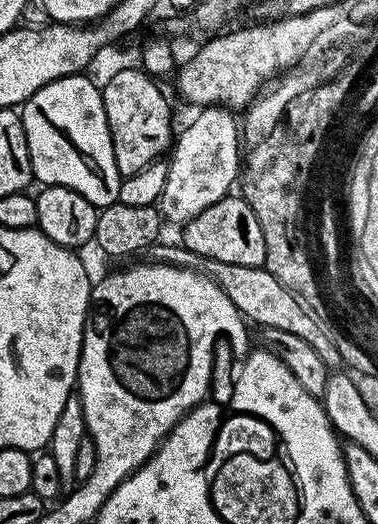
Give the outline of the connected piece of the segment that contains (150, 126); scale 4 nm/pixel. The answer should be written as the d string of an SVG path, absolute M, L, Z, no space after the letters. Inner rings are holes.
M137 67L134 68L120 69L106 85L103 83L100 88L104 110L108 118L108 126L112 134L116 166L123 178L136 175L138 171L144 170L148 165L157 161L163 155L161 152L164 151L163 153L165 153L172 144L172 132L170 136L170 104L166 101L165 94L158 89L161 87L156 83L154 77L146 75Z

